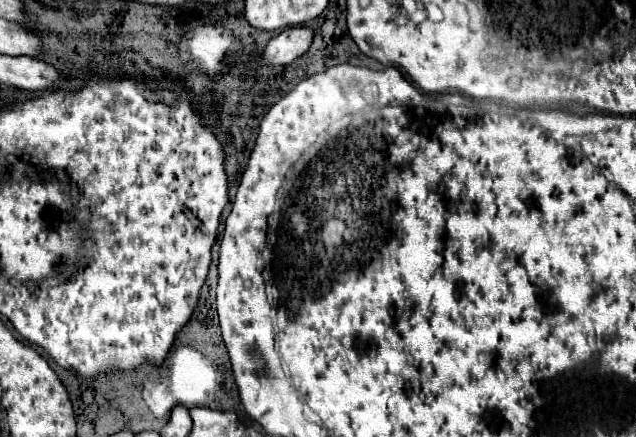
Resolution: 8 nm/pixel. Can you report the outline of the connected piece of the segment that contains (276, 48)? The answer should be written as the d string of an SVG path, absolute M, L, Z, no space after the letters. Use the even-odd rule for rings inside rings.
M288 27L280 35L268 41L266 51L264 51L264 61L274 63L274 65L284 65L292 63L300 55L304 55L312 41L314 41L316 29L312 27Z

